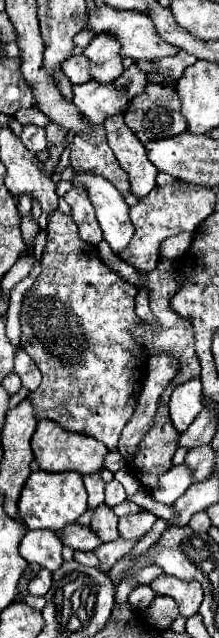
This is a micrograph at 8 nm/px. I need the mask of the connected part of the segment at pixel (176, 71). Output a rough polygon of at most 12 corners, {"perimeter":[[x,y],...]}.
{"perimeter":[[186,51],[154,61],[160,75],[178,81],[196,59]]}

